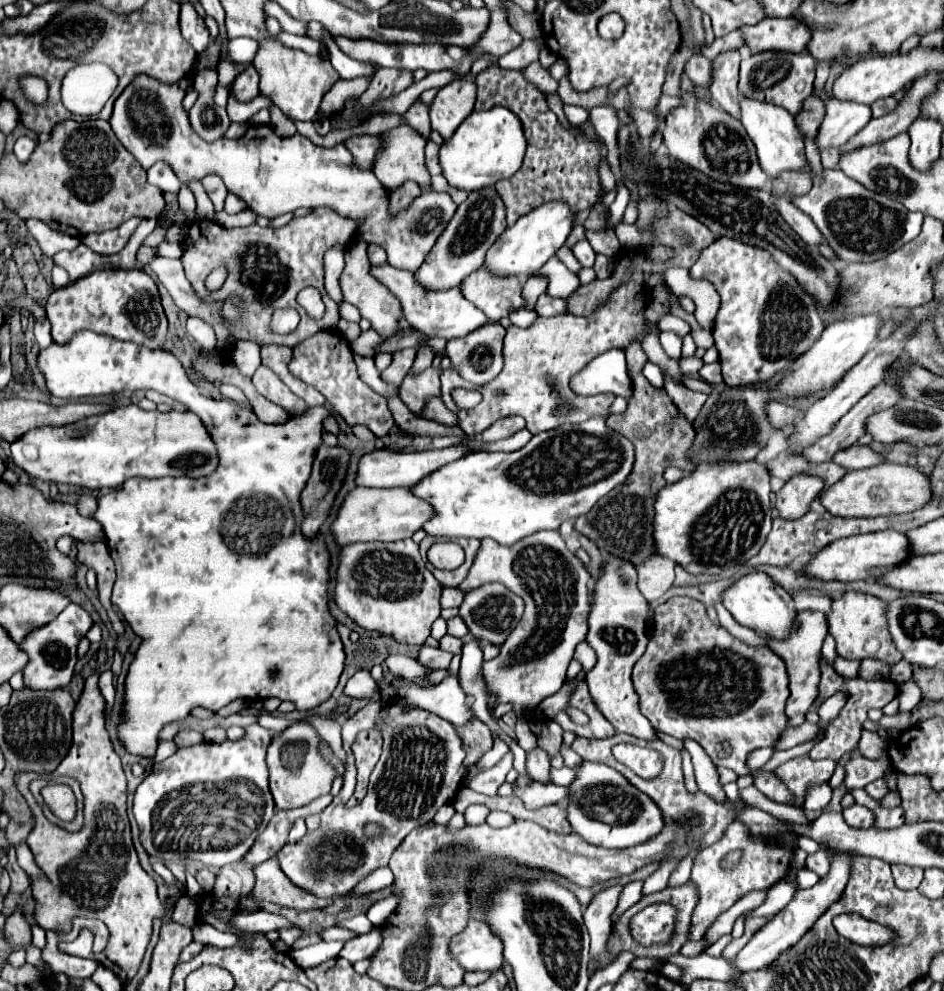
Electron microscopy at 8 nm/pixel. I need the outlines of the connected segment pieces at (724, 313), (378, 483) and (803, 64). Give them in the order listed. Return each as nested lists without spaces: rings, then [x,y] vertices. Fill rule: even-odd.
[[[717,238],[701,250],[691,274],[693,278],[713,282],[721,296],[713,336],[727,386],[749,386],[771,380],[821,336],[823,322],[813,298],[765,250],[745,246],[731,238]]]
[[[457,444],[457,446],[449,446],[443,450],[425,450],[425,452],[397,452],[397,450],[375,450],[369,452],[361,458],[359,462],[359,472],[357,472],[357,486],[369,486],[369,488],[397,488],[397,486],[405,486],[411,488],[415,486],[421,478],[433,474],[435,470],[439,470],[441,466],[455,462],[467,454],[471,454],[475,450],[471,450],[465,444]]]
[[[765,52],[741,60],[739,72],[739,94],[751,100],[769,102],[785,108],[789,114],[797,116],[803,108],[803,100],[811,96],[815,80],[815,60],[811,54],[785,54],[785,52]]]

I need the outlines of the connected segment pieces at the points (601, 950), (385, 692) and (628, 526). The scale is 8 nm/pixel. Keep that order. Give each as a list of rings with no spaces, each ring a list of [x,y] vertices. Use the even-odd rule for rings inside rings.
[[[611,886],[597,894],[593,902],[587,906],[583,918],[585,926],[591,936],[591,960],[589,960],[589,974],[609,966],[615,962],[617,954],[609,952],[609,930],[611,930],[611,914],[617,906],[617,898],[621,894],[621,886]]]
[[[461,654],[454,655],[448,667],[449,674],[440,685],[430,688],[395,688],[385,686],[381,690],[381,700],[385,704],[401,702],[401,698],[409,704],[421,706],[455,726],[465,726],[472,719],[473,712],[467,706],[465,692],[456,692],[459,684],[459,662]]]
[[[629,346],[625,349],[628,374],[633,382],[633,398],[627,404],[627,410],[621,416],[609,416],[609,426],[619,434],[625,434],[635,446],[635,468],[629,476],[631,480],[625,486],[611,490],[589,514],[575,520],[575,530],[589,540],[593,540],[601,552],[615,554],[633,566],[655,556],[655,540],[653,540],[653,502],[657,492],[667,484],[663,478],[665,468],[677,466],[681,470],[693,472],[693,464],[687,456],[689,448],[693,446],[695,430],[687,422],[687,418],[677,410],[673,400],[665,394],[665,390],[653,388],[647,378],[643,376],[642,369],[648,358],[641,346]],[[627,512],[633,516],[627,516]]]

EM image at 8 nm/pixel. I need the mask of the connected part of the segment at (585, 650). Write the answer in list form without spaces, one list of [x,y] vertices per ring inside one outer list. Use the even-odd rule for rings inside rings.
[[[581,642],[581,644],[577,646],[577,650],[575,650],[575,658],[583,664],[583,670],[585,670],[585,672],[589,672],[589,670],[595,666],[595,662],[597,662],[595,652],[591,650],[591,646],[589,646],[587,642]]]

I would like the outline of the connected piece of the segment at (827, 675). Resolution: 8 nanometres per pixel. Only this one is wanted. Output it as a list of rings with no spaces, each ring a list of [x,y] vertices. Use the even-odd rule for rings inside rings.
[[[821,656],[819,666],[821,666],[821,682],[819,682],[819,694],[817,694],[816,700],[823,703],[835,692],[843,692],[847,696],[847,702],[845,702],[843,710],[839,712],[839,716],[829,724],[829,730],[827,730],[825,738],[811,748],[811,754],[813,754],[813,758],[833,758],[833,762],[839,762],[847,752],[855,750],[855,746],[859,742],[859,736],[861,736],[863,722],[867,720],[868,711],[883,709],[898,695],[898,690],[894,682],[885,680],[885,678],[881,678],[881,680],[851,678],[851,680],[847,680],[847,678],[839,676],[823,656]]]

